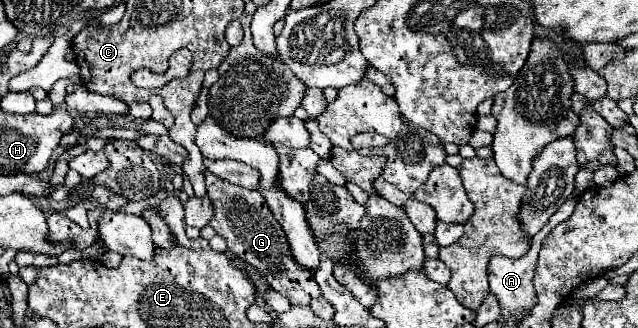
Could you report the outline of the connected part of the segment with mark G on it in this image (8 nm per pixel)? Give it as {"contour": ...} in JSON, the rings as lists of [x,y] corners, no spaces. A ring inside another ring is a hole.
{"contour":[[[205,171],[205,181],[207,181],[207,195],[215,205],[215,215],[209,221],[209,225],[217,231],[217,235],[221,235],[227,241],[227,249],[235,257],[251,263],[269,283],[269,287],[285,295],[291,301],[291,305],[309,305],[311,299],[319,299],[321,289],[315,281],[315,273],[299,267],[291,259],[285,233],[281,231],[281,225],[269,211],[269,205],[265,203],[263,195],[259,191],[249,191],[229,181],[223,181],[209,171]]]}

